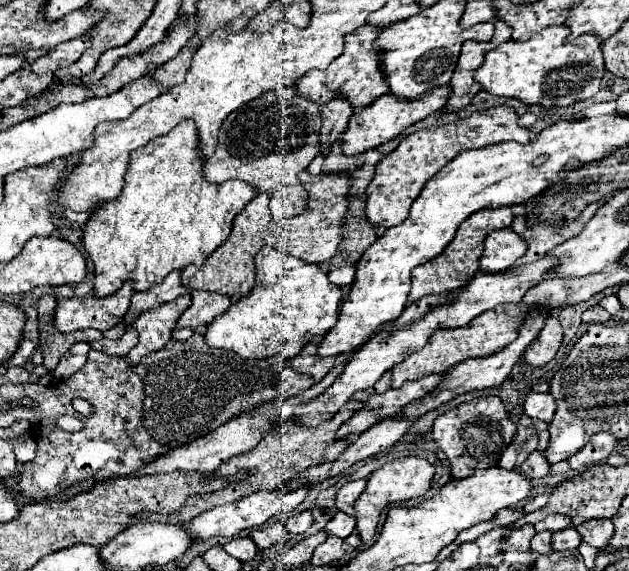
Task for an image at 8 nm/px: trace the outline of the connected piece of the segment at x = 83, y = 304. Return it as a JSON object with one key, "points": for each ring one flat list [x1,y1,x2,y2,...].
{"points":[[127,281,127,283,123,283,123,287,117,293,113,293,109,297,103,297,103,299,99,299,95,295,87,295,85,299,77,299,77,297,59,299,55,315,53,315,53,325,61,333,71,333,71,331,87,329,87,327,97,329,97,331,107,331,107,329,115,327,123,319,123,315,127,313,131,295,133,295,133,287,131,287,131,281]]}

